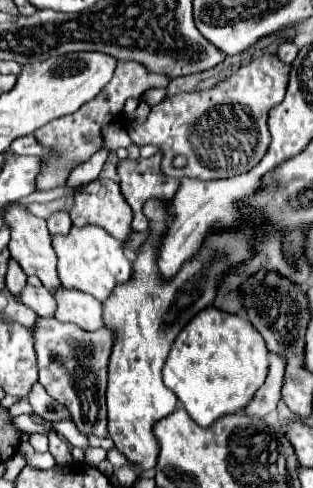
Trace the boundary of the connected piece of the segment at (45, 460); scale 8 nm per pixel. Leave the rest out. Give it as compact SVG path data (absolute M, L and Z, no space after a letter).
M28 443L20 445L18 451L26 457L26 465L28 467L34 467L34 469L52 469L56 465L54 457L50 453L38 453L38 451L32 451L32 447Z

